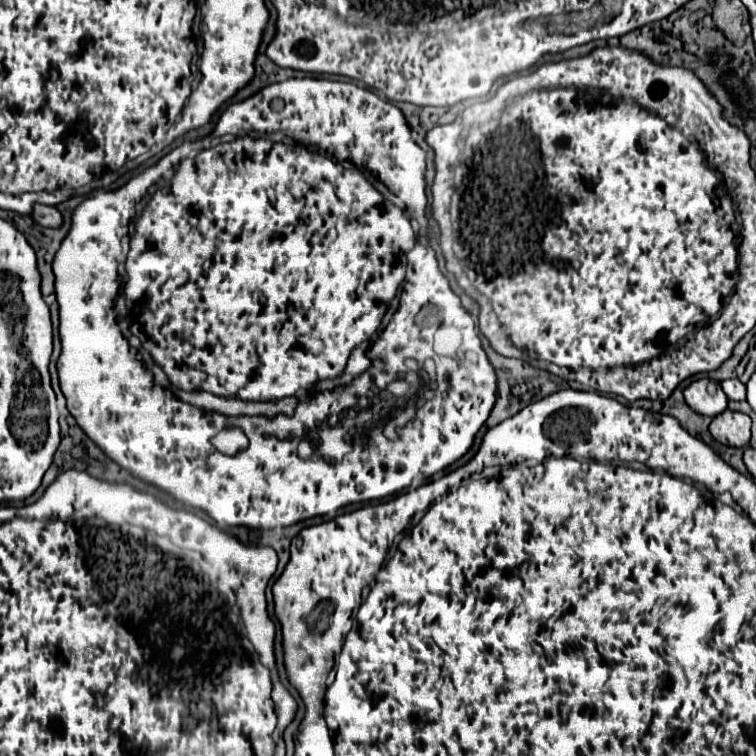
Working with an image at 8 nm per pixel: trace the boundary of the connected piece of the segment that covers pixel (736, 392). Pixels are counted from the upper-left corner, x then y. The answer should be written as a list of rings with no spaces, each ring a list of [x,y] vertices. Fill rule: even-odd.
[[[726,379],[720,383],[720,387],[728,395],[728,399],[732,399],[732,401],[744,401],[746,399],[746,385],[740,383],[740,379]]]

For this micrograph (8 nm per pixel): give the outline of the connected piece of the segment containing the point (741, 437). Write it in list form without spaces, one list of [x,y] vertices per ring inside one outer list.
[[[726,409],[722,415],[716,415],[710,423],[710,433],[718,443],[730,447],[746,447],[750,441],[752,419],[746,413]]]

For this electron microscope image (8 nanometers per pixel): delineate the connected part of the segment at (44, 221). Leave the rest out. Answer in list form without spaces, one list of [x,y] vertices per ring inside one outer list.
[[[36,203],[32,209],[32,219],[40,223],[42,227],[60,227],[62,225],[62,215],[56,207],[50,205],[40,205]]]

